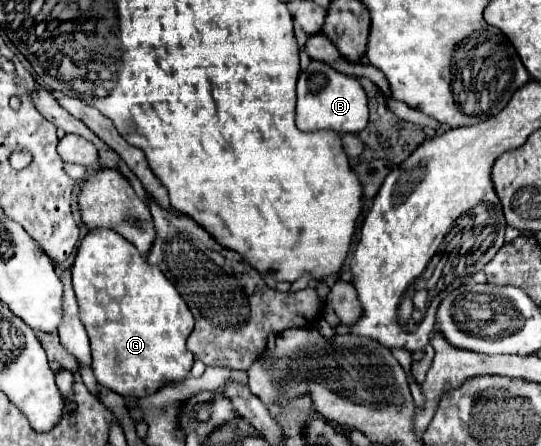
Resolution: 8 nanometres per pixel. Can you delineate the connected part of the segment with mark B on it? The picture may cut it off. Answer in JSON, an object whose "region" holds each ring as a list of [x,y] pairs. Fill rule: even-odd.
{"region":[[[311,62],[297,80],[297,128],[303,132],[335,130],[357,134],[367,126],[367,96],[353,76],[339,74],[329,64]]]}

